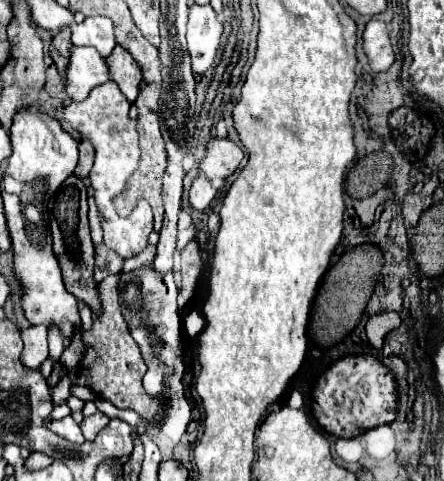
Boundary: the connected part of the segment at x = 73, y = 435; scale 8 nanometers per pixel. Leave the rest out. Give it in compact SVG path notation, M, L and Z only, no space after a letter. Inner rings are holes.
M70 415L64 417L64 419L58 419L58 421L52 419L52 421L48 423L48 429L54 431L54 433L58 433L60 437L72 441L72 443L84 443L82 429L80 429L78 423L74 423L74 419L72 419Z

